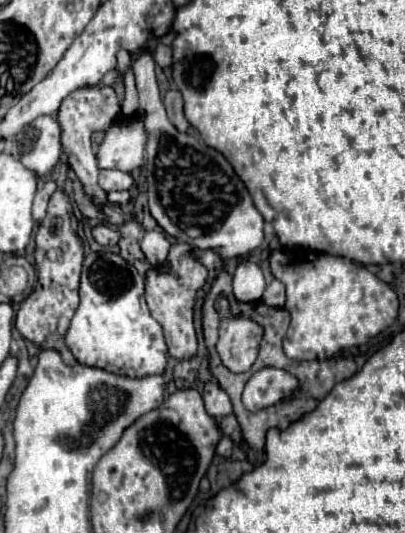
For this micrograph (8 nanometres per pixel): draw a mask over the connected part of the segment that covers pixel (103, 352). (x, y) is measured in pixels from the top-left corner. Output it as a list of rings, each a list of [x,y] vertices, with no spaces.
[[[91,252],[83,262],[81,272],[81,304],[71,320],[69,332],[65,336],[65,344],[73,352],[79,364],[83,366],[95,366],[119,376],[131,376],[131,378],[143,378],[149,374],[163,374],[167,364],[167,348],[163,340],[163,330],[159,322],[149,314],[147,302],[143,298],[145,294],[145,280],[143,276],[125,262],[119,254],[111,252]]]

